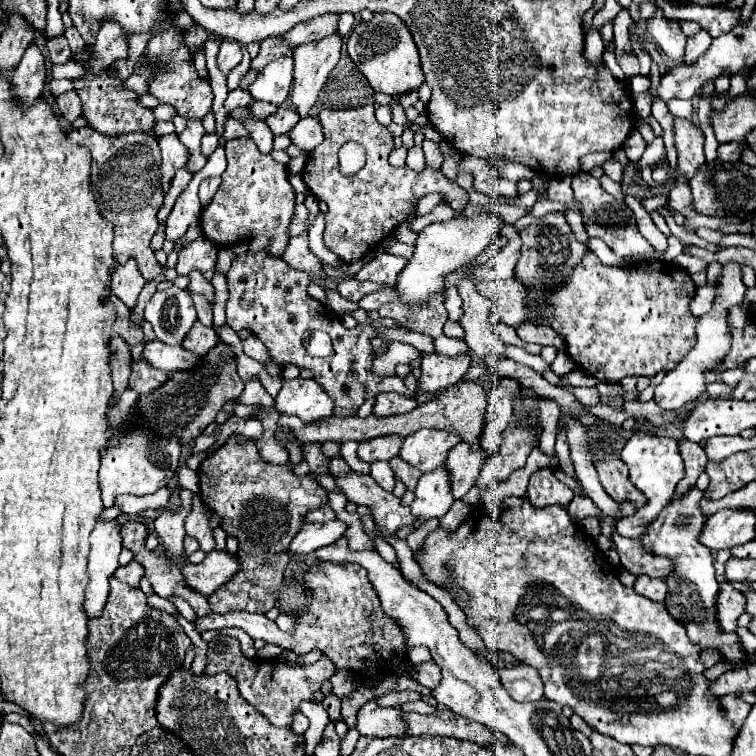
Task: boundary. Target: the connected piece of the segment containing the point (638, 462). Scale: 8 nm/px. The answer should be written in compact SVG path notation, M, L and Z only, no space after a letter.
M638 430L638 432L632 434L632 438L626 442L626 446L624 446L624 450L622 450L620 456L630 466L630 480L632 480L632 484L638 490L642 490L646 494L646 498L648 498L646 506L632 520L624 520L624 522L616 524L616 532L620 536L636 538L638 532L642 532L644 524L648 520L652 520L652 518L658 516L658 512L666 504L666 500L672 500L674 488L676 488L676 484L684 476L684 464L682 464L682 458L680 458L678 442L674 438L652 436L652 434L646 434L642 430Z

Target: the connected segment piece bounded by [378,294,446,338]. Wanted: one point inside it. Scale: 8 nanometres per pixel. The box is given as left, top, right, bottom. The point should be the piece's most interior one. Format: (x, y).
(428, 319)

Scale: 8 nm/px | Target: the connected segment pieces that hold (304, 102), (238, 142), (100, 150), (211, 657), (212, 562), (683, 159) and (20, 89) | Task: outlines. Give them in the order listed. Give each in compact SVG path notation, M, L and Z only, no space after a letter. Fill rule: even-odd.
M332 32L330 36L300 44L294 50L294 88L292 88L292 102L296 112L304 118L308 110L314 106L322 86L326 84L328 74L336 68L340 60L342 36L340 32Z
M252 138L228 140L224 150L228 168L222 174L218 192L200 214L202 236L214 246L232 246L258 236L268 236L270 244L266 246L266 252L276 258L282 256L290 240L288 228L292 224L296 204L296 192L288 182L286 166L274 162L268 154L262 154Z
M76 128L68 132L70 140L88 146L92 152L92 192L106 220L114 224L114 258L124 262L136 258L140 272L146 280L154 280L164 268L158 264L150 250L150 238L158 228L158 212L162 208L162 156L160 144L154 134L128 132L120 136L100 134L92 128Z
M218 634L208 642L208 654L206 654L206 668L204 674L212 676L218 672L228 672L232 678L236 678L238 688L248 704L252 704L260 714L272 722L272 726L290 726L294 712L300 710L302 702L312 702L314 694L320 692L322 684L334 674L334 664L328 656L322 656L318 662L310 666L300 666L300 664L288 664L282 658L272 658L272 660L250 660L242 654L240 642L232 636ZM222 644L224 650L218 650L216 646Z
M212 550L200 564L186 564L184 578L192 588L210 596L218 586L228 582L238 570L242 562L238 554L230 554L228 550Z
M674 116L674 140L678 150L678 172L692 178L694 172L704 164L704 136L698 126L690 120Z
M30 44L20 60L20 64L12 72L12 86L16 88L16 96L24 100L24 104L32 104L46 84L46 58L38 44Z

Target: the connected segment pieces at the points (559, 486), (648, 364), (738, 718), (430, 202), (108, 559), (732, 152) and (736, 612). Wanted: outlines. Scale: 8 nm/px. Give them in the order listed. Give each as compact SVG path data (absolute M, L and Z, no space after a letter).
M550 466L540 468L538 472L532 474L526 494L528 494L528 500L538 508L552 506L552 504L568 506L570 500L574 498L574 492L556 478L556 474Z
M588 250L582 262L572 270L572 280L552 296L556 304L554 320L542 318L538 324L552 326L566 340L570 358L590 376L600 382L620 382L624 376L654 376L660 370L672 370L694 348L694 328L698 318L690 312L690 300L694 298L696 284L688 272L676 264L662 260L648 260L634 266L604 266L600 258Z
M737 693L724 695L719 700L725 717L739 730L752 706L738 698Z
M432 193L423 197L417 206L417 216L423 216L430 213L442 200L442 195L439 193Z
M98 522L90 534L92 560L90 560L90 582L84 594L82 610L88 620L102 614L102 608L110 592L110 576L118 568L118 556L122 552L122 538L118 522Z
M726 142L718 146L718 160L720 162L734 162L740 158L740 142Z
M724 582L718 594L718 620L724 630L736 630L740 614L746 610L746 596Z

